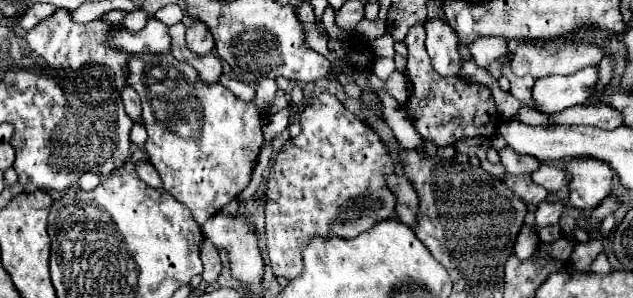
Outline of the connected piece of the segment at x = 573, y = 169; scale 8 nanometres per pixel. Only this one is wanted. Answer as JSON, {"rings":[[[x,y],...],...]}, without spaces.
{"rings":[[[574,159],[568,163],[568,173],[572,175],[570,179],[570,195],[568,195],[568,205],[576,209],[594,209],[598,207],[606,197],[612,195],[612,179],[614,173],[608,167],[608,163],[598,161],[598,159]]]}

